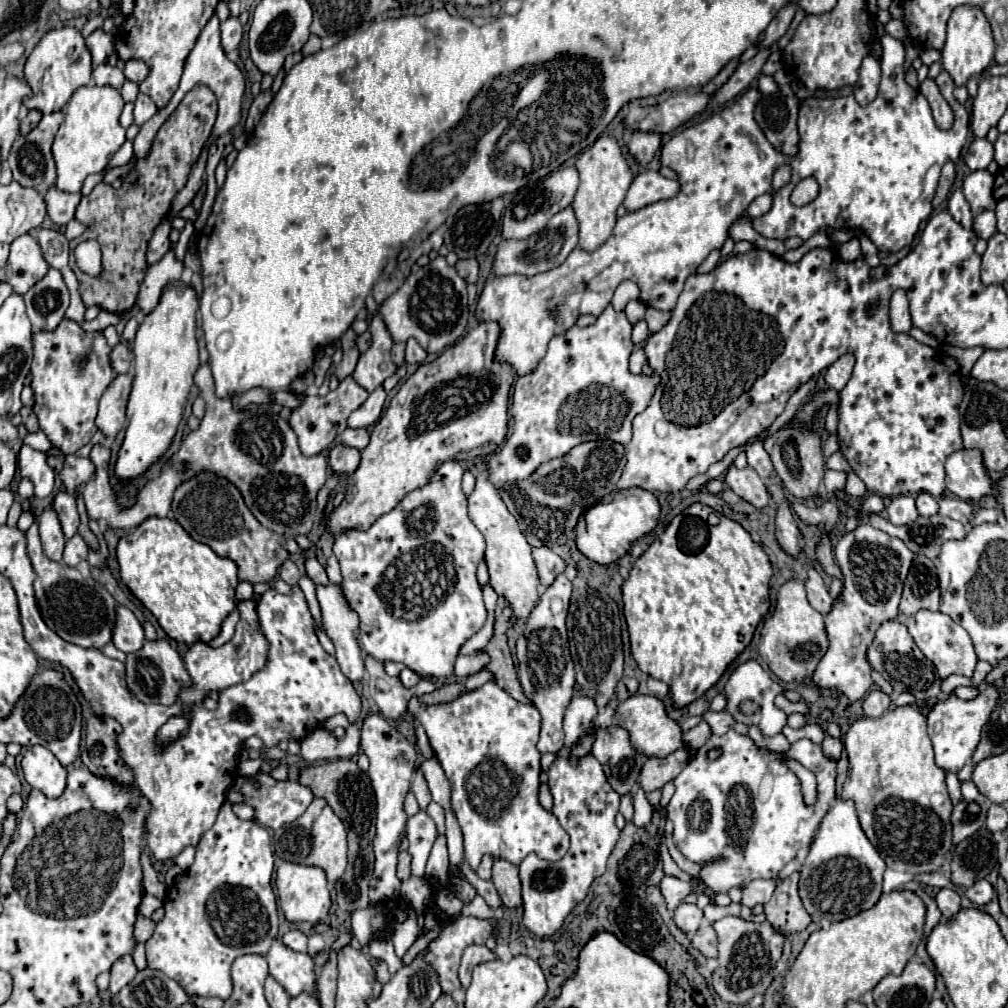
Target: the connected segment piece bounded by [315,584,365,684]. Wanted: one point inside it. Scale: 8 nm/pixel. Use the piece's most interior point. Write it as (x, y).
(340, 623)

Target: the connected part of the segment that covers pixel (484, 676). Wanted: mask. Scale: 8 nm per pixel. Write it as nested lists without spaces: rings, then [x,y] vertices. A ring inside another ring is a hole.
[[[483,668],[483,670],[479,670],[477,674],[473,674],[473,676],[469,676],[469,678],[465,680],[465,688],[467,688],[467,690],[475,690],[475,688],[483,686],[485,682],[489,682],[491,678],[493,678],[493,672],[489,672],[487,668]]]

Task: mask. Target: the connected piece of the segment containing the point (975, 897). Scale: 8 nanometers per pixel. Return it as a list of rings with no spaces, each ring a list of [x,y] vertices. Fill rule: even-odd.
[[[981,880],[981,882],[975,882],[971,888],[965,890],[965,896],[977,904],[977,906],[985,906],[991,902],[993,898],[993,886],[987,882],[987,880]]]

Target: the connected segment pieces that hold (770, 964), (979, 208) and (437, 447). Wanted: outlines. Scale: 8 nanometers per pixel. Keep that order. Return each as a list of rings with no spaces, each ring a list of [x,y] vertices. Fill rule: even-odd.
[[[725,916],[717,920],[713,928],[719,938],[719,966],[713,972],[713,988],[723,1002],[737,1006],[747,1004],[753,996],[763,994],[769,988],[785,936],[777,934],[769,922],[753,924],[739,916]]]
[[[987,170],[971,172],[963,182],[963,194],[973,210],[973,214],[979,214],[987,208],[995,206],[993,200],[993,174]]]
[[[479,322],[469,334],[465,334],[459,342],[447,348],[435,362],[421,364],[417,372],[399,388],[393,396],[387,412],[373,426],[371,442],[361,452],[359,468],[349,476],[349,488],[343,504],[335,508],[329,518],[329,530],[341,532],[349,528],[365,530],[371,526],[381,514],[393,510],[401,498],[425,486],[435,470],[447,460],[475,460],[481,456],[489,456],[501,446],[507,434],[507,400],[513,380],[513,370],[509,366],[501,366],[493,354],[497,346],[497,338],[501,328],[497,322]]]

